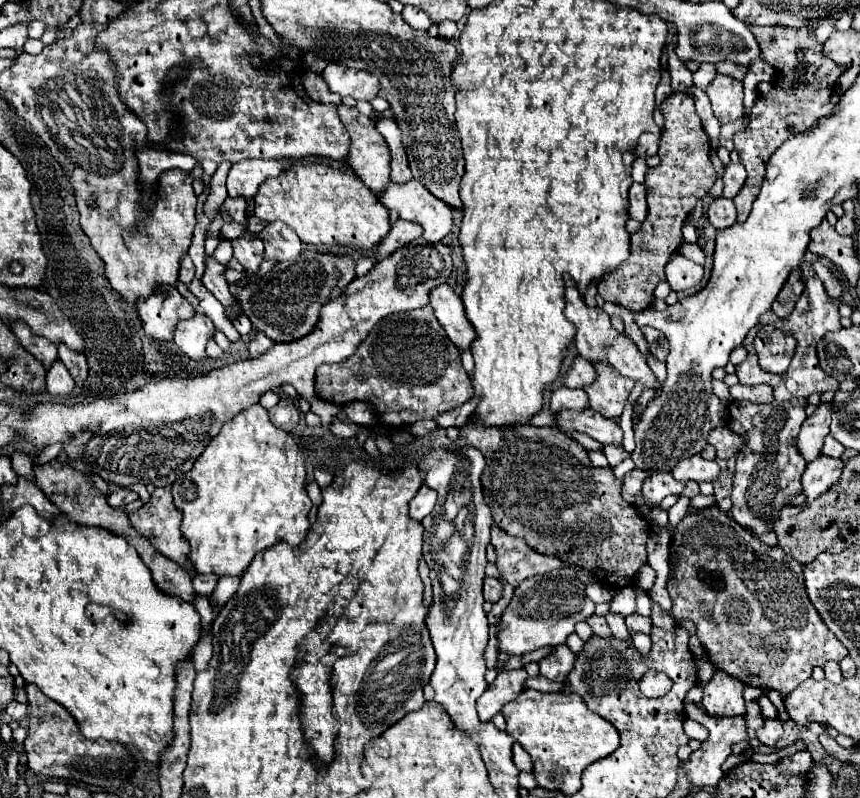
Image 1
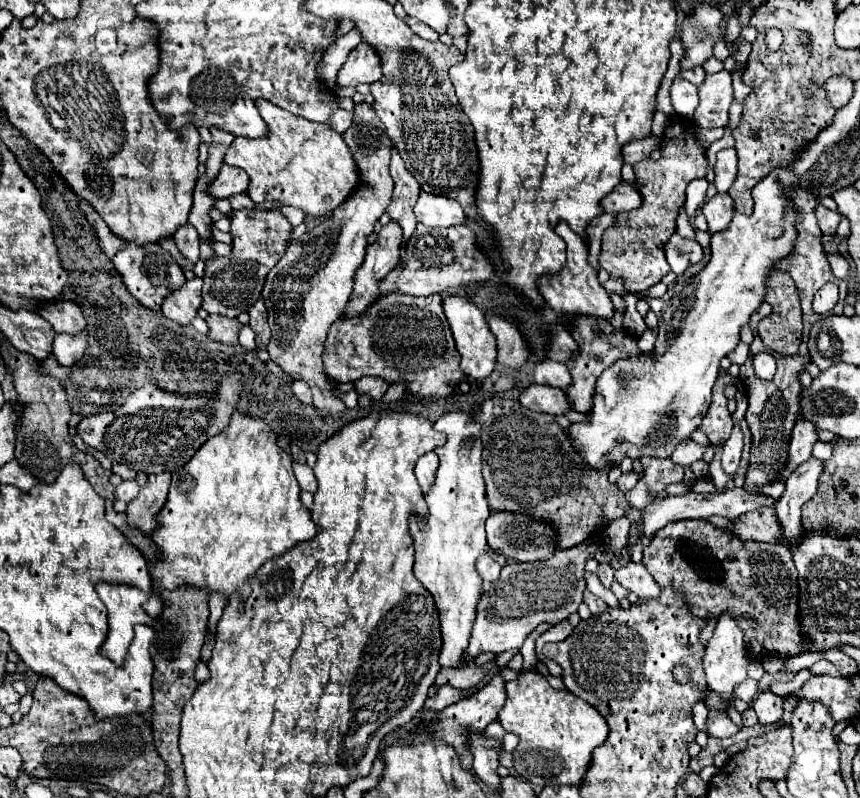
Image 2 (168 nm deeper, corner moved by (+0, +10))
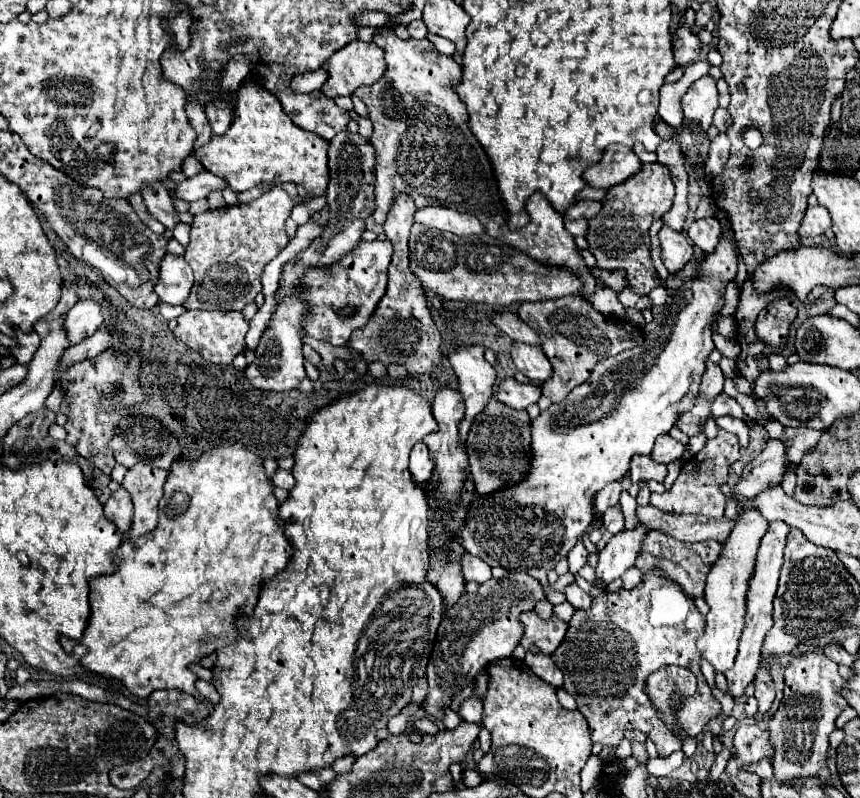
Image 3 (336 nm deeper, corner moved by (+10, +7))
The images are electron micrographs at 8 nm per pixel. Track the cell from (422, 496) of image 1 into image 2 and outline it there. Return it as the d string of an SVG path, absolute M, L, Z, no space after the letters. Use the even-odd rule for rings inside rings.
M433 451L425 453L423 457L419 457L419 461L415 465L415 477L417 477L423 493L429 493L429 489L433 487L437 467L439 467L439 461L437 461L437 455Z

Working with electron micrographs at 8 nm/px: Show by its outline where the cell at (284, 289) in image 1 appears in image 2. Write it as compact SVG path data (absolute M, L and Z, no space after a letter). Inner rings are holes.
M365 101L355 103L353 125L343 133L343 139L357 159L363 179L361 189L353 193L353 197L349 197L349 201L345 201L345 205L341 205L333 217L309 229L287 247L279 263L267 273L261 291L261 301L269 311L271 341L267 351L271 359L293 379L305 381L313 389L315 407L331 415L337 415L347 407L339 397L335 397L335 387L323 373L323 343L331 323L345 311L345 305L353 293L353 275L365 259L367 237L371 235L377 219L389 207L393 193L393 179L389 175L391 139L371 105Z

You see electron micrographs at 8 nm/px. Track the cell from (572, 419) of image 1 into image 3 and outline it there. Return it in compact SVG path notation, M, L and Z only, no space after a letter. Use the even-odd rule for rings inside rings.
M505 378L497 386L497 400L515 410L523 410L529 404L535 404L539 396L541 388L537 388L535 384L521 384L515 378Z

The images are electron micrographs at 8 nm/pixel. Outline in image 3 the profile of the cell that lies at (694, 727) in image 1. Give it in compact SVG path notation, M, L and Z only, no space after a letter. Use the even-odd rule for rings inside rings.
M715 686L715 690L713 690L713 696L721 702L721 706L723 706L723 714L731 714L733 712L733 706L735 706L735 702L733 702L733 698L731 696L727 696L723 690L719 690L717 686Z

